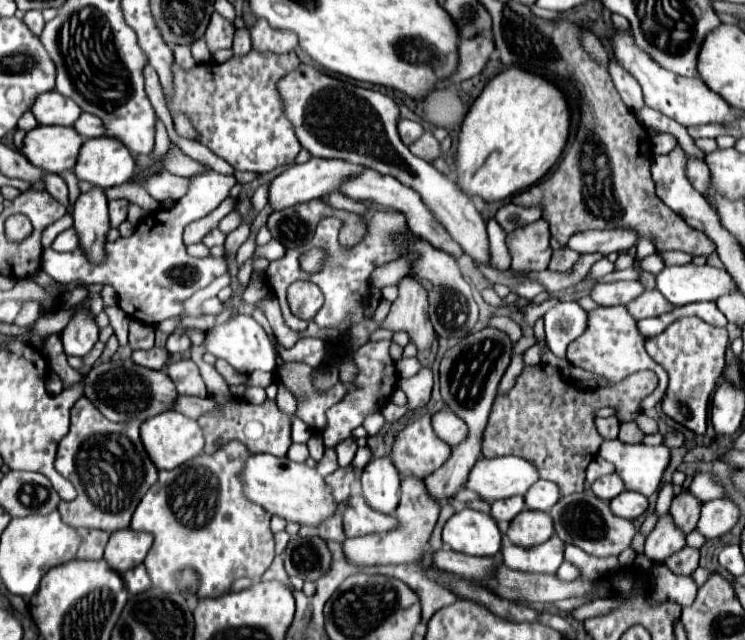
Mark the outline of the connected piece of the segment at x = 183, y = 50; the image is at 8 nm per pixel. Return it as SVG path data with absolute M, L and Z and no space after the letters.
M175 46L173 48L173 54L175 54L175 62L181 66L181 68L191 68L195 66L195 60L191 56L191 48L189 46Z

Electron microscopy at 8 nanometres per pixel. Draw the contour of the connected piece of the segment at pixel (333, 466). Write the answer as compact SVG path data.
M325 448L325 456L323 456L321 462L317 464L317 472L321 472L321 476L329 476L329 474L335 472L337 468L339 468L339 464L337 464L335 448Z

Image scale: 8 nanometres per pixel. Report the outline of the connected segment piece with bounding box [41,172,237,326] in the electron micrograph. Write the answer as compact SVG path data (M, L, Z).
M205 172L191 178L189 192L171 210L157 210L149 214L129 238L119 238L107 244L109 258L93 266L85 260L83 252L77 248L73 252L55 252L53 248L43 250L43 268L55 282L69 284L111 284L117 292L119 308L131 318L143 324L159 324L165 314L181 314L185 298L193 292L209 286L217 276L227 272L225 258L193 258L185 252L183 232L185 226L212 212L235 186L235 176L223 176L217 172Z

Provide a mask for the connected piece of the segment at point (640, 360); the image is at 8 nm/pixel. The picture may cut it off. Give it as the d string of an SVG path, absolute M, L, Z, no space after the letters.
M625 306L597 308L597 310L589 312L589 328L587 328L587 332L581 338L577 338L575 342L569 344L567 358L569 358L571 364L575 364L579 368L585 368L585 370L591 370L595 374L605 376L611 386L621 382L623 378L627 378L633 372L653 370L657 374L657 378L659 378L659 384L657 384L653 394L649 394L647 398L641 400L641 410L651 410L651 408L655 408L655 404L665 394L667 372L657 362L651 360L651 356L645 352L643 342L645 342L645 338L641 336L641 332L637 328L637 320L627 312Z

